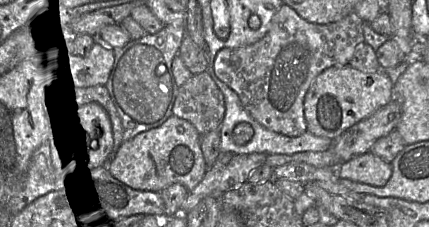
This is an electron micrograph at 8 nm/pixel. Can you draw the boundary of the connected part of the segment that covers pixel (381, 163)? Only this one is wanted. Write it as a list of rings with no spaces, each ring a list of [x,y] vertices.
[[[373,152],[353,157],[338,167],[340,179],[367,183],[373,186],[384,186],[392,175],[392,165]]]

